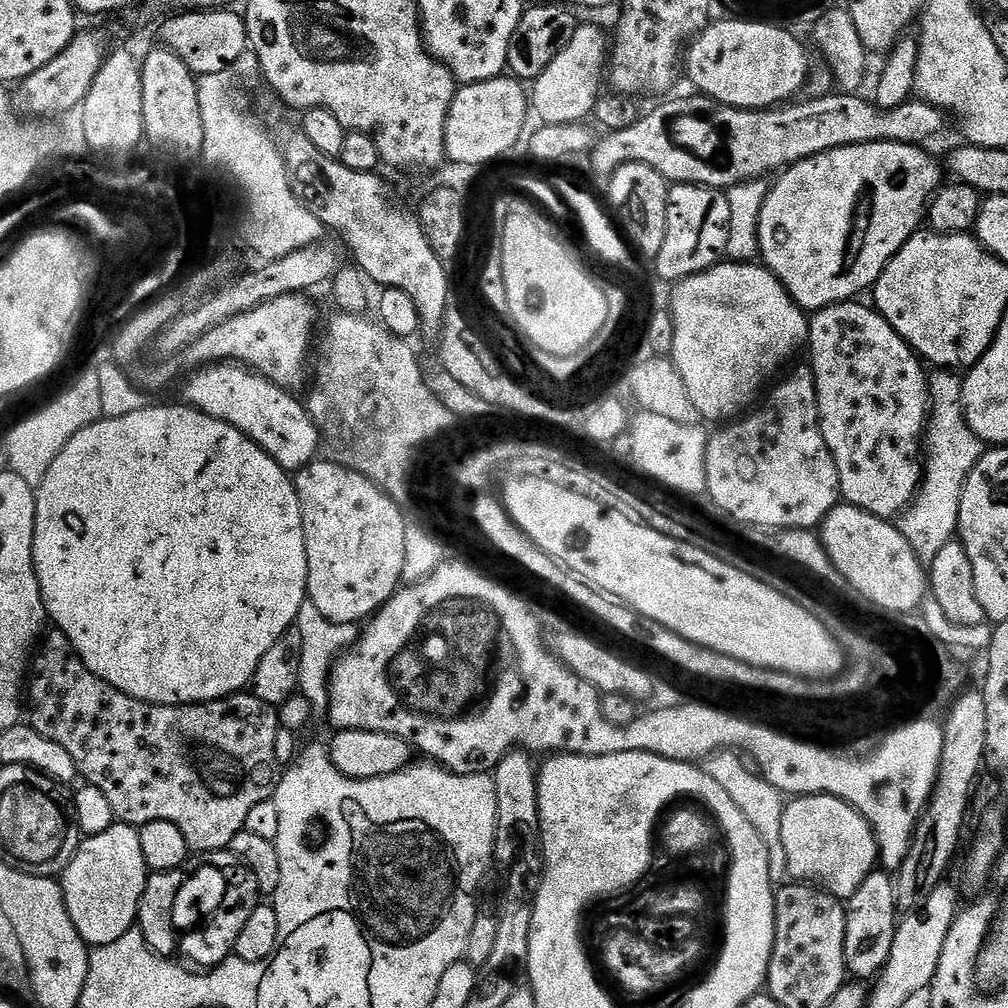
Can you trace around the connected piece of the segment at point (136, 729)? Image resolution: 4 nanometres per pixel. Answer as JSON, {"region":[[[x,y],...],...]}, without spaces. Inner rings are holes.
{"region":[[[55,630],[49,632],[49,636],[47,633],[43,637],[42,643],[31,661],[30,675],[26,680],[27,723],[31,724],[34,730],[38,730],[38,734],[42,734],[42,738],[50,738],[50,742],[58,742],[58,746],[62,746],[70,753],[70,758],[74,758],[77,773],[81,777],[85,776],[83,779],[87,783],[102,790],[102,794],[106,794],[110,806],[114,806],[114,814],[119,823],[139,826],[155,820],[174,822],[174,826],[178,826],[178,830],[182,830],[182,835],[186,838],[189,849],[193,853],[203,854],[227,849],[234,834],[244,831],[244,823],[246,817],[250,815],[250,810],[254,810],[254,806],[258,806],[258,802],[273,799],[278,783],[278,765],[274,758],[274,738],[277,730],[282,727],[282,720],[276,713],[279,711],[273,705],[262,702],[258,697],[253,696],[248,690],[238,692],[234,696],[223,696],[220,700],[207,700],[204,704],[151,704],[145,700],[139,700],[130,694],[122,694],[122,690],[102,682],[102,678],[93,674],[81,662],[80,656],[66,638],[66,634]]]}

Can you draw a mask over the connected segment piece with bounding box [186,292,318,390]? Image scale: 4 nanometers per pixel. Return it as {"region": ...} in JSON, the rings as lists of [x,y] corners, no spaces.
{"region":[[[290,292],[282,297],[276,297],[273,300],[266,301],[264,304],[258,306],[256,309],[252,309],[249,312],[238,313],[236,317],[230,318],[228,321],[222,322],[221,325],[214,329],[210,329],[208,333],[204,336],[198,338],[197,341],[194,341],[192,345],[190,345],[186,351],[186,357],[192,364],[192,366],[207,366],[209,364],[218,364],[221,362],[235,362],[238,364],[243,364],[244,367],[252,369],[252,371],[257,372],[258,375],[264,376],[270,382],[274,382],[280,388],[286,388],[289,390],[296,390],[296,387],[299,386],[300,383],[304,380],[304,367],[309,367],[310,364],[310,353],[314,348],[314,337],[318,332],[318,324],[316,328],[316,308],[312,305],[312,300],[308,294],[301,294],[298,292]]]}

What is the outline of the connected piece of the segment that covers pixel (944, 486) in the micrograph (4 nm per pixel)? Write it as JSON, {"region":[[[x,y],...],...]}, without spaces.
{"region":[[[952,370],[933,371],[930,376],[930,415],[926,429],[926,467],[916,499],[909,504],[898,520],[900,532],[906,538],[906,542],[910,542],[914,554],[922,562],[931,562],[938,555],[938,550],[942,550],[942,546],[946,546],[946,542],[950,542],[957,535],[960,527],[962,490],[966,486],[968,475],[982,459],[985,451],[984,441],[974,434],[974,430],[970,430],[968,420],[964,417],[964,385],[961,377]]]}

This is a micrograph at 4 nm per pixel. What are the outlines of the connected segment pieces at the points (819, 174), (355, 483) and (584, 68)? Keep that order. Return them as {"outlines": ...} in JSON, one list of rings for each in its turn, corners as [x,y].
{"outlines":[[[[875,140],[869,144],[851,144],[834,150],[826,150],[822,154],[814,154],[810,158],[799,160],[792,167],[783,169],[779,173],[778,179],[780,181],[769,187],[768,196],[762,202],[762,214],[758,226],[758,234],[760,235],[759,259],[765,268],[768,268],[779,278],[782,286],[792,295],[797,306],[804,309],[805,313],[815,314],[821,308],[829,308],[832,304],[855,301],[859,297],[856,296],[859,292],[867,293],[882,274],[882,270],[886,270],[886,266],[892,261],[894,254],[898,254],[902,250],[902,246],[906,246],[908,239],[916,232],[921,231],[926,220],[928,205],[932,203],[933,196],[942,187],[942,179],[940,180],[941,161],[939,164],[927,152],[928,150],[927,147],[919,144]]],[[[324,458],[295,473],[294,483],[304,519],[308,559],[307,599],[318,606],[318,614],[322,614],[322,618],[335,624],[359,625],[360,620],[367,621],[375,616],[401,587],[408,528],[405,513],[373,480]]],[[[579,25],[566,49],[531,85],[530,106],[535,117],[537,114],[538,120],[546,125],[570,125],[589,119],[601,95],[607,66],[608,38],[596,26]]]]}

